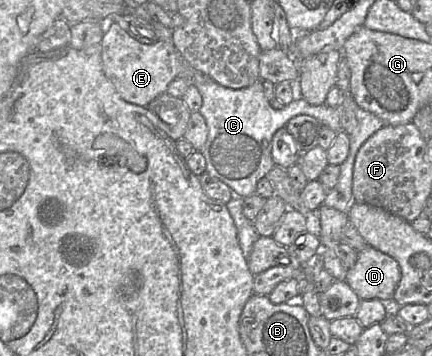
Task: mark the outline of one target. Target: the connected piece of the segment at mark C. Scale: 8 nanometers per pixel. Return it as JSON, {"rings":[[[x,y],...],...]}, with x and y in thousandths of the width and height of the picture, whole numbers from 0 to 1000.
{"rings":[[[491,222],[477,230],[454,230],[449,239],[468,270],[468,298],[461,315],[481,357],[479,396],[458,424],[475,444],[475,480],[505,500],[539,537],[539,553],[523,579],[546,635],[563,719],[572,728],[600,660],[586,624],[563,601],[563,556],[590,545],[597,508],[637,466],[627,433],[634,376],[688,323],[722,326],[778,374],[794,371],[782,303],[755,289],[720,295],[688,267],[657,303],[637,309],[611,267],[606,225],[560,250],[535,250]]]}

